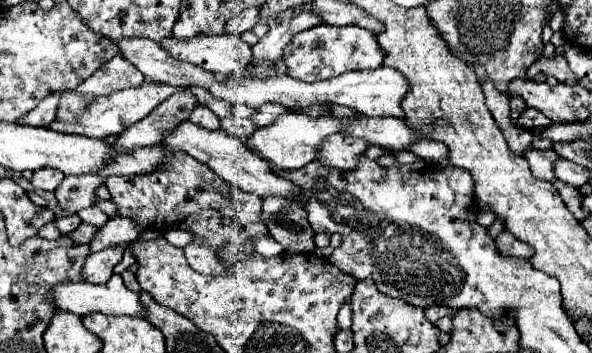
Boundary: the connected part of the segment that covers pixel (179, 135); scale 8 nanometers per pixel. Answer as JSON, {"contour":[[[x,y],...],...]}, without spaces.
{"contour":[[[184,121],[182,125],[178,125],[178,129],[174,129],[174,133],[170,137],[166,137],[164,145],[170,147],[170,149],[182,149],[182,151],[190,153],[194,159],[198,159],[200,163],[208,165],[214,173],[218,173],[218,177],[222,181],[236,185],[236,187],[244,189],[246,193],[252,193],[252,195],[258,195],[258,197],[284,195],[284,197],[292,197],[292,199],[300,201],[296,185],[292,185],[290,181],[274,175],[266,161],[262,161],[256,153],[246,149],[236,137],[230,137],[224,129],[210,133],[206,129],[198,129],[198,125],[190,125],[188,121]]]}

